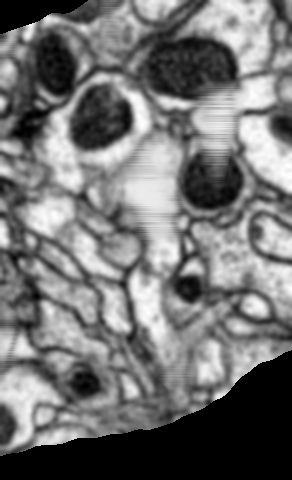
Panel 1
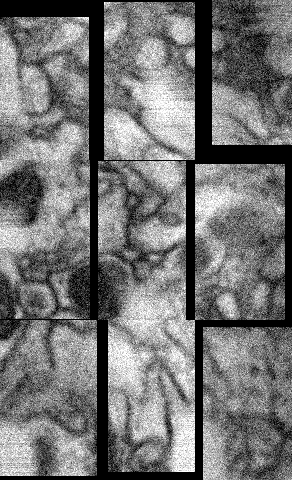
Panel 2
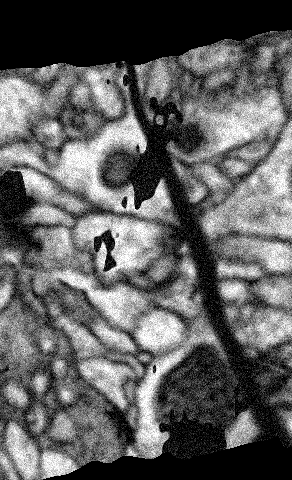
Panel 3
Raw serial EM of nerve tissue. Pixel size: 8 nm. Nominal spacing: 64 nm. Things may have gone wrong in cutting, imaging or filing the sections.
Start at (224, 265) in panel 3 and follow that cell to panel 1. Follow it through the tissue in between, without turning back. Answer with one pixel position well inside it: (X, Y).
(216, 178)

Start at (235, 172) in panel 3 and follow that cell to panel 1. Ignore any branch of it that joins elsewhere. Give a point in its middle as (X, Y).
(285, 54)

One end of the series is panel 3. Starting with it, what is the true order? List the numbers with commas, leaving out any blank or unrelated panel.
3, 2, 1

